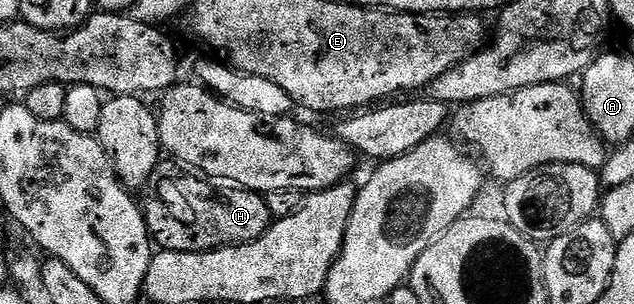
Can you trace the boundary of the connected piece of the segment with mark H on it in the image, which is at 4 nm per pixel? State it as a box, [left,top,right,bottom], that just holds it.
[147,159,274,253]

